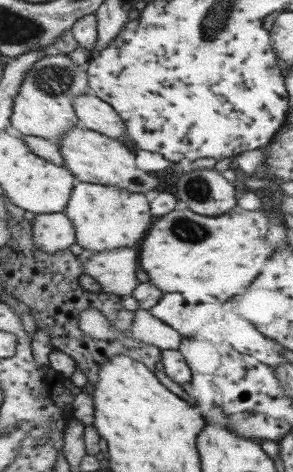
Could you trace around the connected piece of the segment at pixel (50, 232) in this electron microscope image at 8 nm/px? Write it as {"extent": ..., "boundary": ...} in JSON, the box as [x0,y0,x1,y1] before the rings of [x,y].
{"extent":[32,212,77,253],"boundary":[[[65,212],[35,214],[32,222],[36,246],[46,253],[60,253],[77,243],[76,227]]]}

